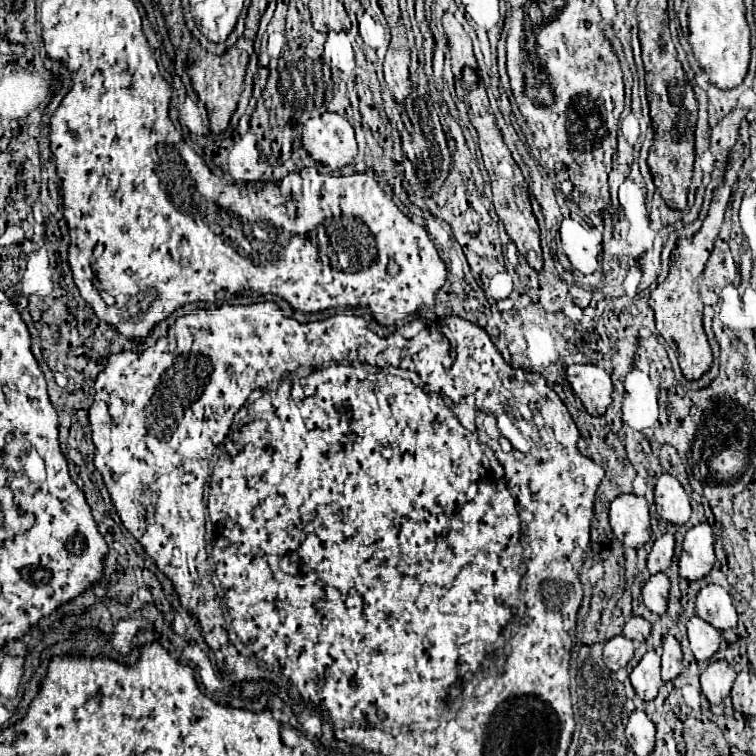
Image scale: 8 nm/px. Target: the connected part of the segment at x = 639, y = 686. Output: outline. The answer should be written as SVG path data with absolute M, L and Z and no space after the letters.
M648 651L640 663L634 667L634 671L630 673L630 681L632 687L636 691L636 695L642 701L652 701L658 695L658 689L662 687L662 679L660 679L660 655L656 651Z

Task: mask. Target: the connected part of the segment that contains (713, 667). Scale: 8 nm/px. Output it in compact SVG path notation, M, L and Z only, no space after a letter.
M710 661L704 673L700 675L702 693L710 701L710 705L722 703L732 689L732 683L736 679L736 671L726 661Z

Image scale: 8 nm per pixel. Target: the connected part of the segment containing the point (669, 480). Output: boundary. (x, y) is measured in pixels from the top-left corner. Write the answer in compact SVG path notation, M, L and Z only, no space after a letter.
M664 473L654 489L654 503L658 515L674 525L684 525L690 519L690 501L676 477Z

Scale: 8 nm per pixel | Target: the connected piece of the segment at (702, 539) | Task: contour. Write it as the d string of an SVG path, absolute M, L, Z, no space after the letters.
M700 523L692 527L682 545L680 555L680 577L688 581L698 581L706 577L714 567L714 531L708 523Z

